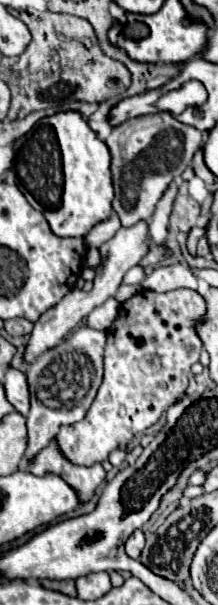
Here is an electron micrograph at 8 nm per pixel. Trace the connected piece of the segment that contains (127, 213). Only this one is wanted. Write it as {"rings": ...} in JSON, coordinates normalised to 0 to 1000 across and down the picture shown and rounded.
{"rings":[[[697,187],[615,193],[541,210],[486,230],[514,256],[514,299],[523,299],[523,349],[560,375],[606,375],[633,365],[679,365],[780,302],[835,289],[872,273],[899,246],[927,243],[927,220],[872,207],[826,203],[789,187]]]}

